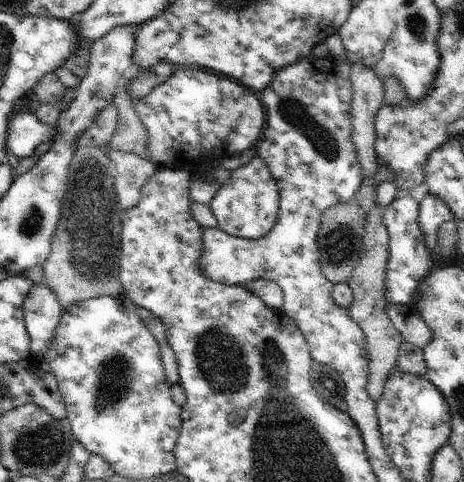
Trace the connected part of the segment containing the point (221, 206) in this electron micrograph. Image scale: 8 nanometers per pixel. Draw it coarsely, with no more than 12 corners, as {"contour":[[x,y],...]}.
{"contour":[[258,155],[232,171],[209,208],[243,239],[274,228],[280,190]]}

